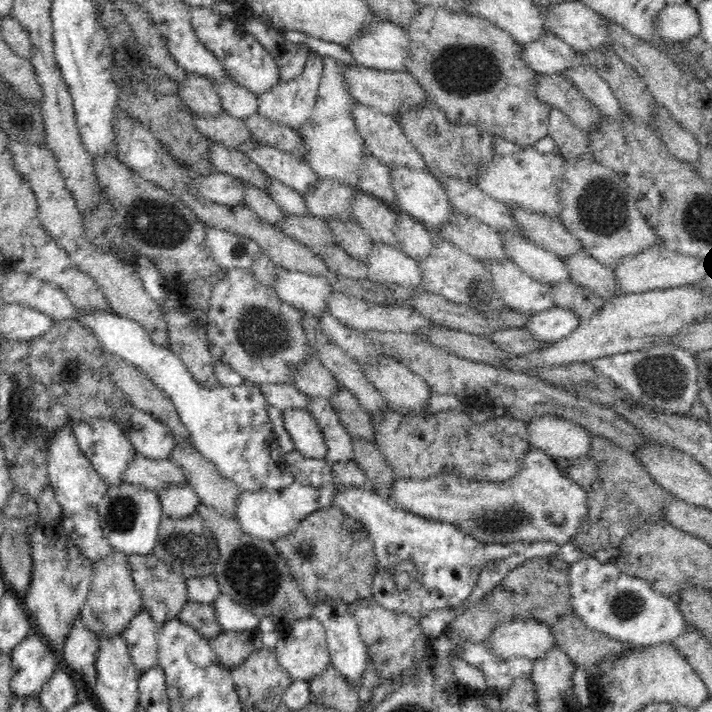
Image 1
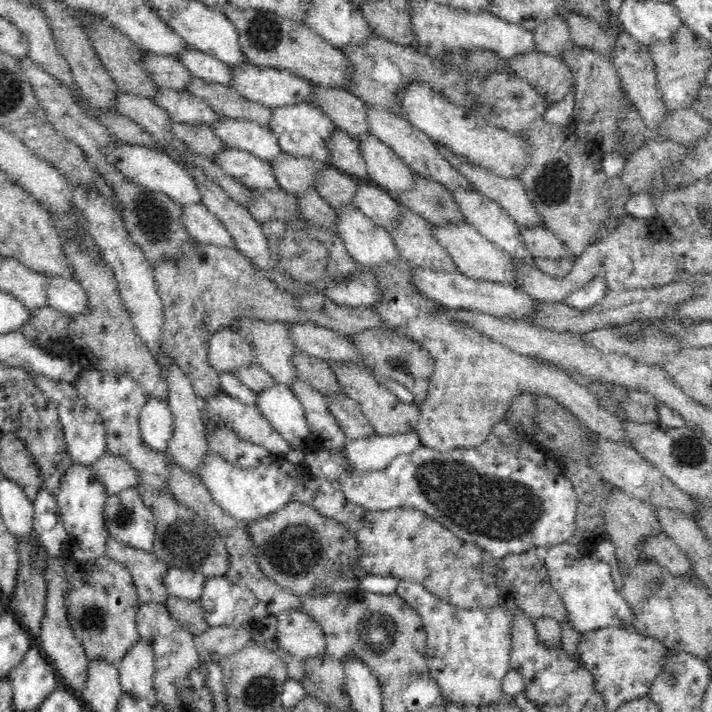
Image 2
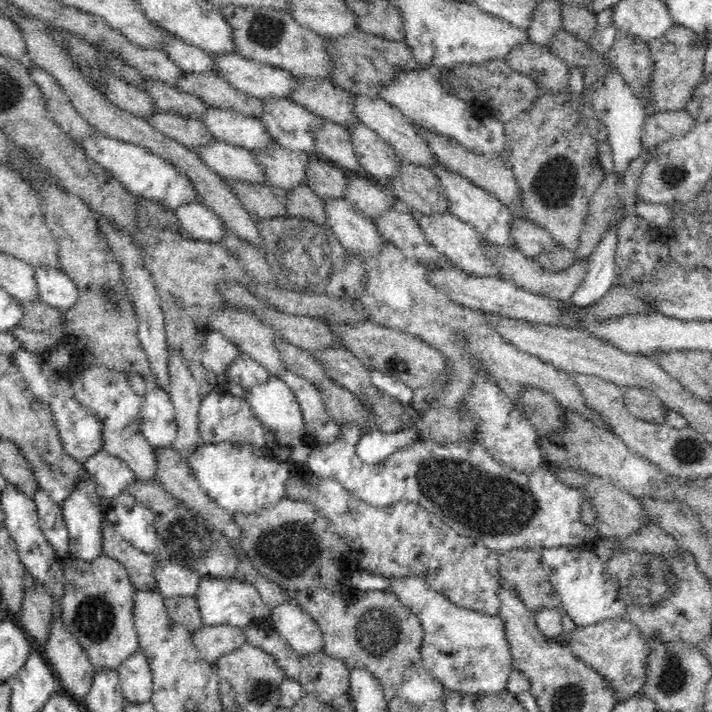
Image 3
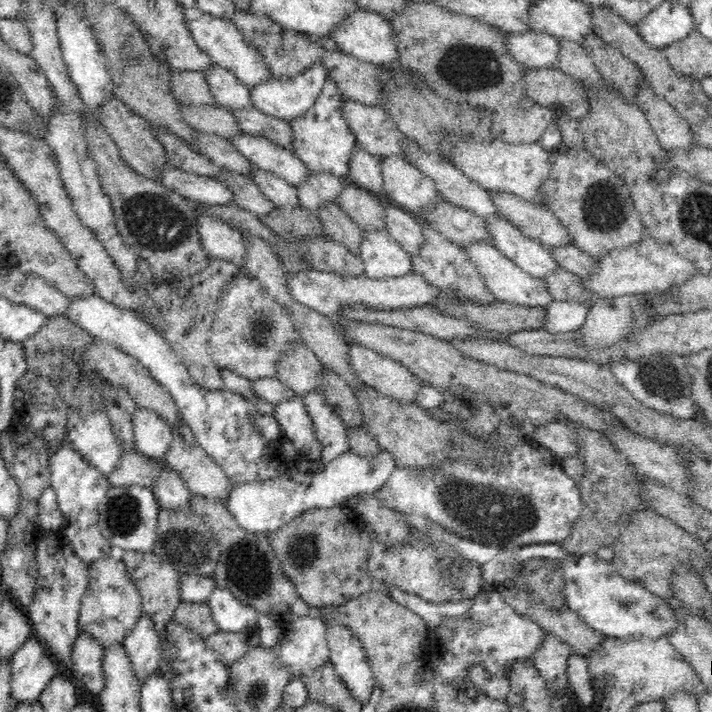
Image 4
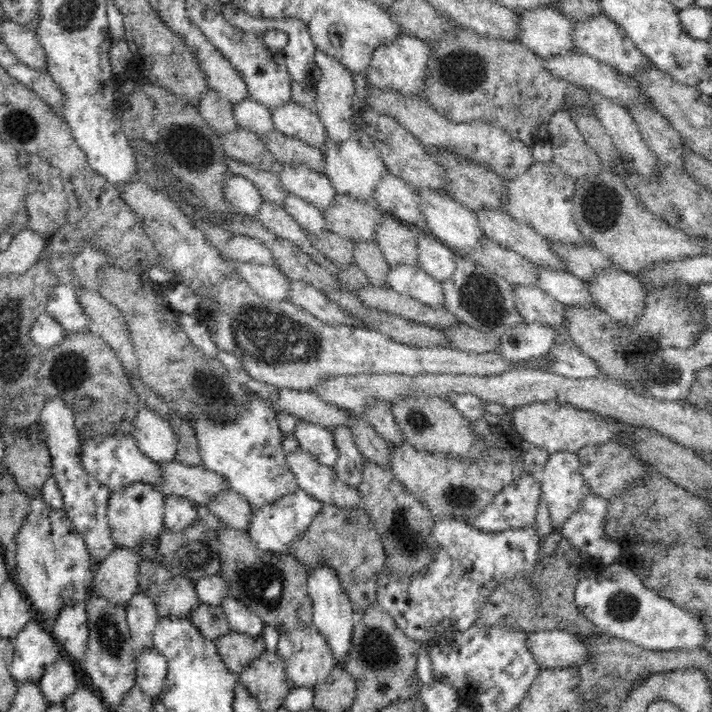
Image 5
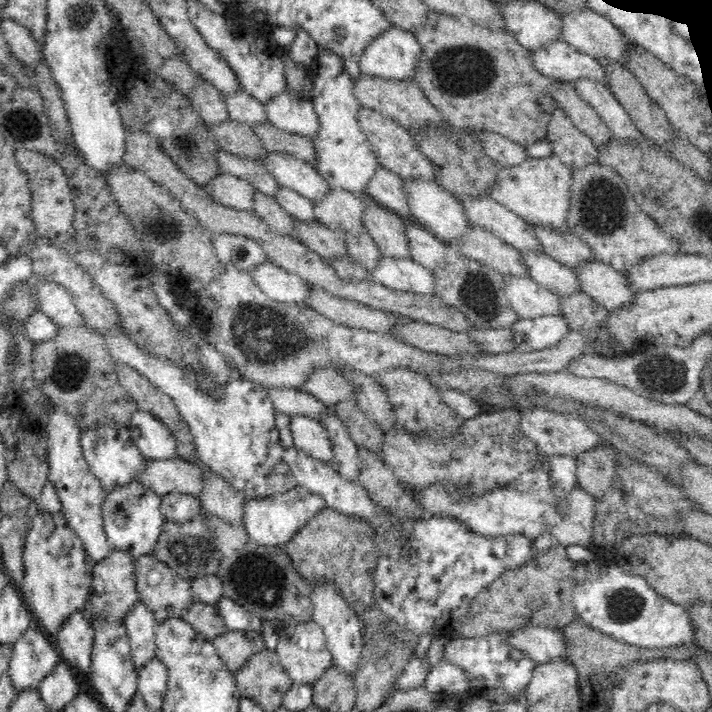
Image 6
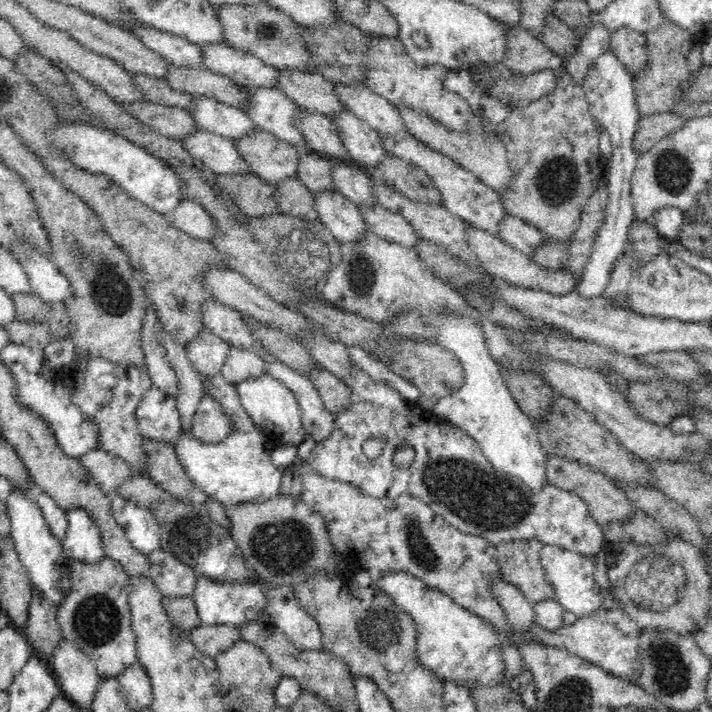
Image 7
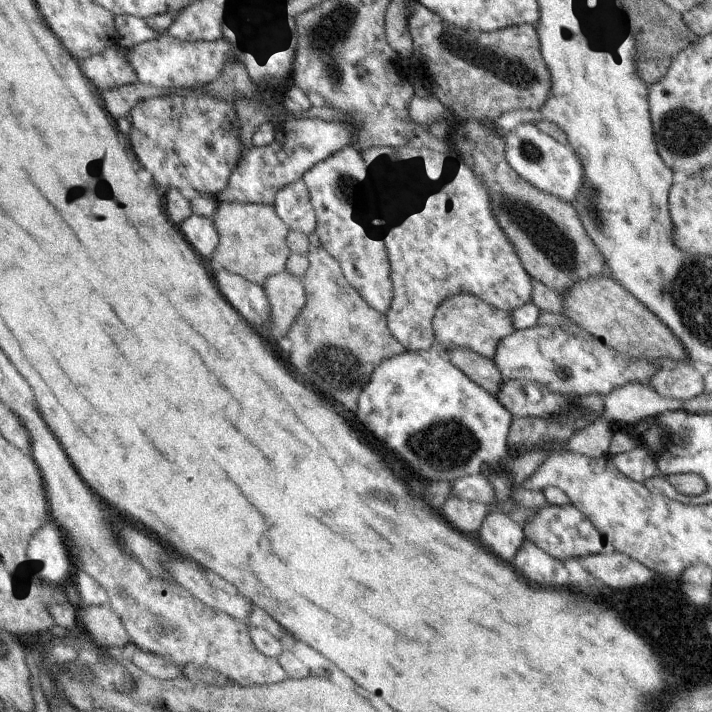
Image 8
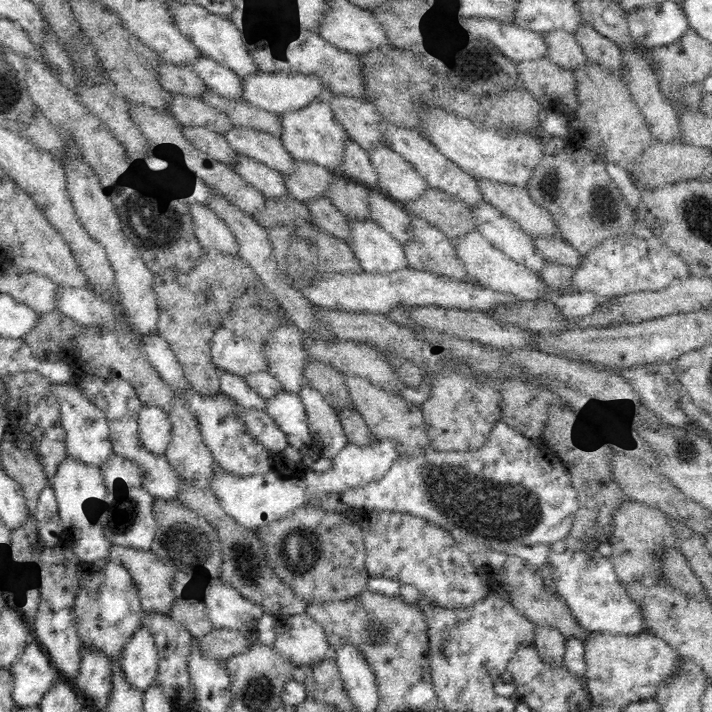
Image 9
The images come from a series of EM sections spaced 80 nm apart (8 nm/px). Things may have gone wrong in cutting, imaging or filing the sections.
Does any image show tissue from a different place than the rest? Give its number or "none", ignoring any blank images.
8

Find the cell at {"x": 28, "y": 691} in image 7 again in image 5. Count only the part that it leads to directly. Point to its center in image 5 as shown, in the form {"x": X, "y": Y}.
{"x": 34, "y": 649}

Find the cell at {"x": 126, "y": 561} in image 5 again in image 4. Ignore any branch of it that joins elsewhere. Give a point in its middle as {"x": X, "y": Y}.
{"x": 112, "y": 605}

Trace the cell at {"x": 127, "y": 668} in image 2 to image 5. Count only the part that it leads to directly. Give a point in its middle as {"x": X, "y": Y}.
{"x": 142, "y": 616}

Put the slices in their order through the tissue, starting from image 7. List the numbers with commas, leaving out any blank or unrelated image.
7, 3, 2, 9, 4, 1, 6, 5

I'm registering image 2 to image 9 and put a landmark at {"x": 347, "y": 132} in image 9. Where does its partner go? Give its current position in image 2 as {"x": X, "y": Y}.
{"x": 347, "y": 132}

